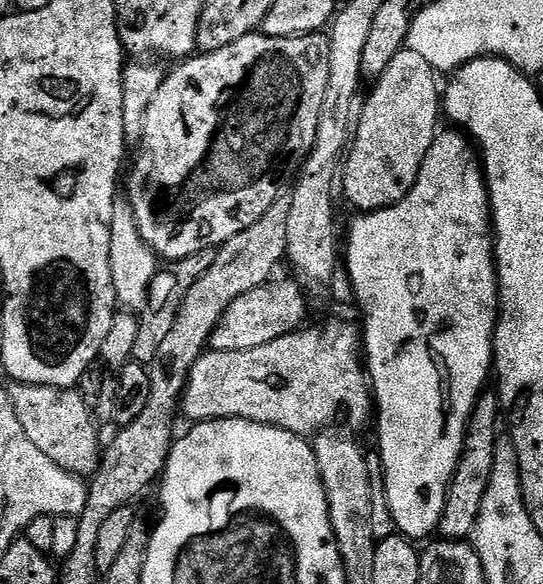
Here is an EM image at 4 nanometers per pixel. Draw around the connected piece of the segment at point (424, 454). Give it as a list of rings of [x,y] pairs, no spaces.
[[[449,130],[453,132],[442,131],[433,140],[431,150],[427,150],[427,158],[423,158],[423,166],[419,170],[419,178],[415,182],[415,186],[403,200],[398,204],[392,204],[390,208],[381,208],[377,212],[367,212],[357,214],[357,217],[349,224],[349,241],[343,244],[343,268],[349,271],[349,284],[353,287],[353,296],[357,299],[357,304],[361,307],[361,312],[365,315],[365,324],[363,323],[363,363],[367,369],[367,379],[371,385],[371,395],[375,401],[375,425],[377,424],[377,448],[381,451],[381,468],[380,475],[385,478],[385,493],[387,494],[387,502],[391,506],[391,514],[395,518],[395,526],[400,535],[414,541],[421,542],[426,538],[432,537],[438,531],[441,515],[443,514],[443,506],[447,498],[447,490],[451,478],[455,474],[455,466],[461,457],[463,450],[463,442],[465,441],[465,425],[468,424],[473,408],[477,404],[482,392],[486,391],[488,380],[491,380],[491,373],[494,371],[493,363],[493,333],[497,331],[497,318],[499,315],[499,297],[497,295],[497,261],[495,259],[495,237],[493,234],[493,226],[491,223],[491,209],[489,207],[489,187],[485,184],[485,170],[483,167],[482,157],[479,155],[478,149],[471,143],[470,137],[460,130]]]

